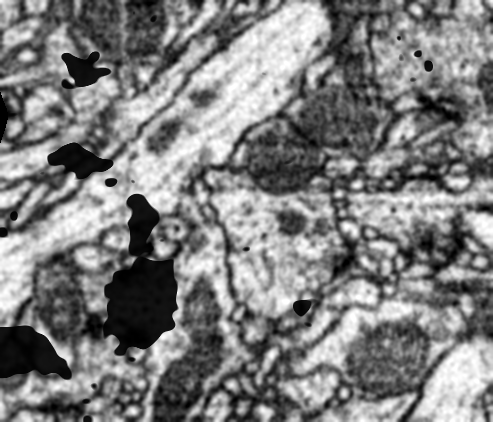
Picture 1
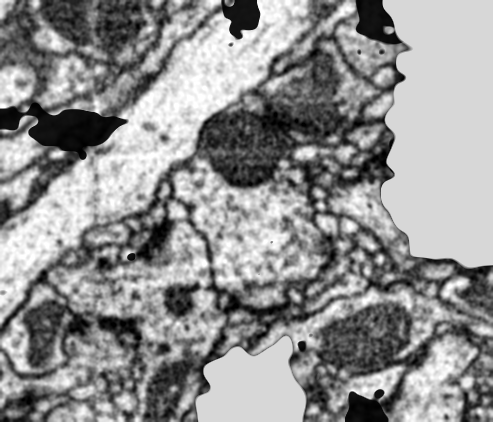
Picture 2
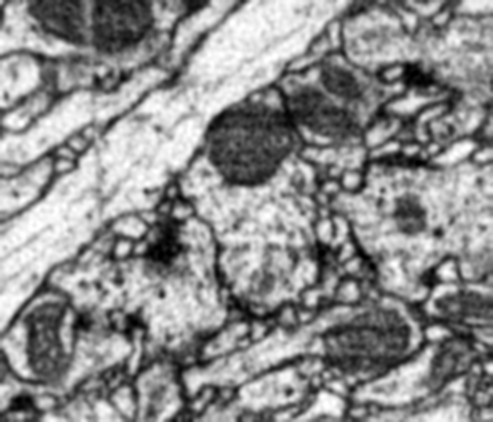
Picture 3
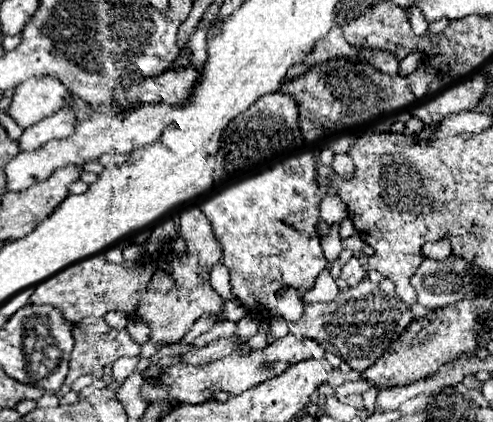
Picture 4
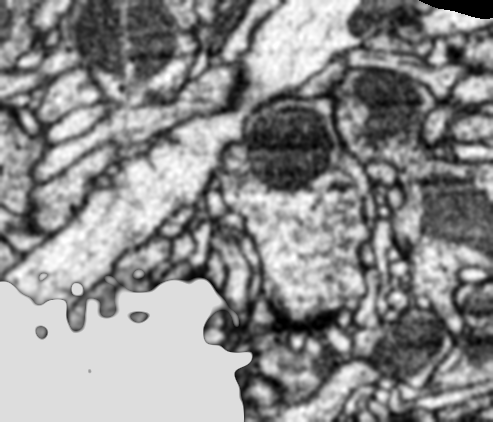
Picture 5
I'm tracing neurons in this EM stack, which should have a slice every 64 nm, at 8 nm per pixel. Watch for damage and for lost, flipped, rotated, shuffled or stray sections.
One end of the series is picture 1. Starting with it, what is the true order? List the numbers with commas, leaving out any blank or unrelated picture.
1, 2, 3, 4, 5

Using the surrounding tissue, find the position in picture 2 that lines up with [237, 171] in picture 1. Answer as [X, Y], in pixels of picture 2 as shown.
[201, 161]

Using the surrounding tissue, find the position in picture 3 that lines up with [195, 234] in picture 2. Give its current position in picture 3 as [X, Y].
[201, 231]

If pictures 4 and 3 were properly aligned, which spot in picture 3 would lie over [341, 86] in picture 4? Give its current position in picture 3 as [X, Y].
[339, 83]

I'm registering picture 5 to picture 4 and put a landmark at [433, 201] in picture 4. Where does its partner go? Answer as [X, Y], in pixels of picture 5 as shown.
[478, 224]

